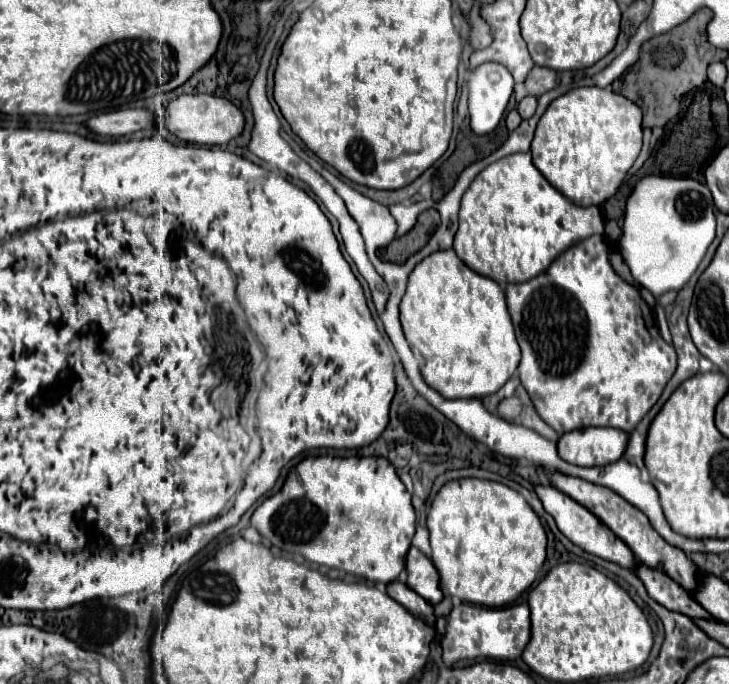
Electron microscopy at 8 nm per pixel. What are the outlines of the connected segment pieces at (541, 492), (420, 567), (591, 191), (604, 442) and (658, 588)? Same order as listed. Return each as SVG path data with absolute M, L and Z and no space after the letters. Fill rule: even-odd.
M536 486L536 494L544 504L544 510L556 520L558 530L576 546L580 546L582 550L600 556L608 562L614 562L626 570L632 570L632 562L638 562L636 556L632 554L632 550L628 550L628 546L616 538L616 534L612 534L612 530L608 530L608 526L604 526L604 522L600 522L592 512L588 512L584 506L576 504L572 498L568 498L564 492L560 492L554 486Z
M410 548L408 556L406 556L406 584L416 590L416 594L420 594L426 602L430 604L438 604L442 600L442 590L438 584L438 572L432 566L430 558L424 556L418 548Z
M574 88L550 102L542 114L534 140L532 140L532 160L542 176L562 192L576 206L596 206L608 200L622 184L628 168L638 158L642 146L642 112L628 98L614 94L608 88Z
M580 428L558 438L558 454L576 466L606 466L622 458L628 434L616 428Z
M640 564L636 570L636 576L644 582L650 598L660 602L664 608L676 610L692 620L694 618L712 620L712 616L694 598L690 598L690 594L684 588L680 588L672 578L668 578L664 572L652 570L652 568L646 568L644 564Z

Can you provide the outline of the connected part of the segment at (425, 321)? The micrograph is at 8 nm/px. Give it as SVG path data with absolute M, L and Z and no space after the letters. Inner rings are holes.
M440 250L416 264L414 272L408 276L408 288L400 302L400 324L418 360L422 378L444 398L482 398L494 394L506 384L520 362L520 348L514 338L502 286L472 272L454 250Z

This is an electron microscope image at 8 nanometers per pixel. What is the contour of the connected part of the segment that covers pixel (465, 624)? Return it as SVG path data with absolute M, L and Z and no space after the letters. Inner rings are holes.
M456 604L448 616L448 626L442 636L442 664L452 668L458 660L490 658L514 660L522 654L530 640L530 610L528 604L514 604L508 608L484 608L472 604Z

